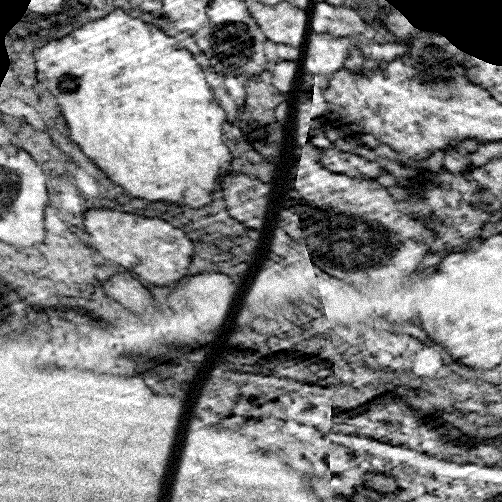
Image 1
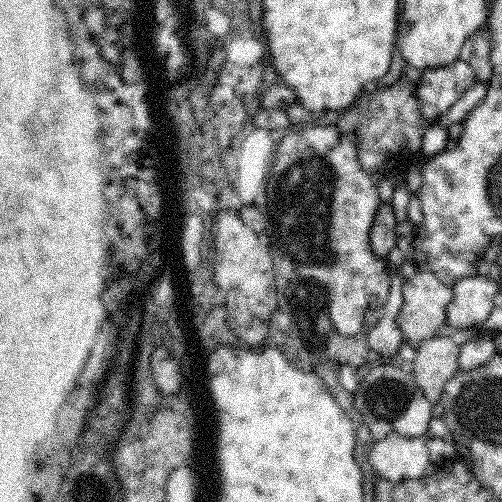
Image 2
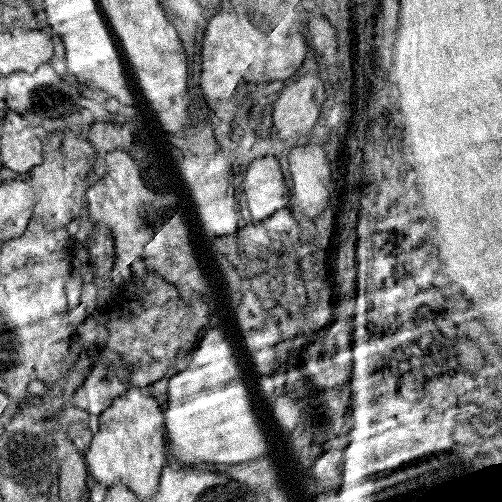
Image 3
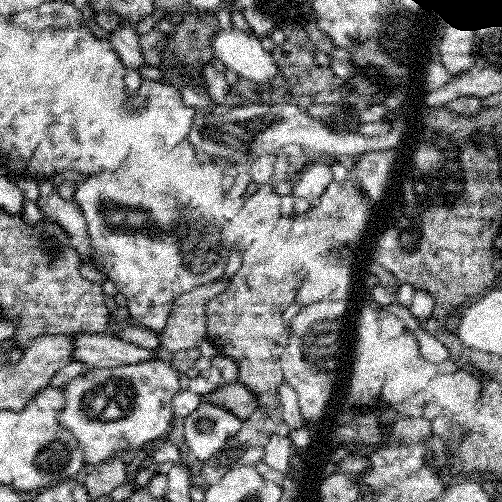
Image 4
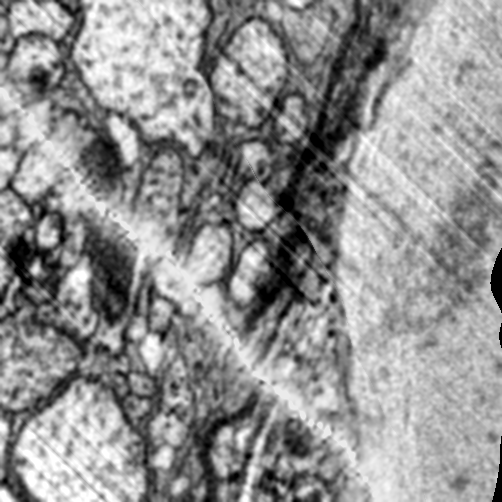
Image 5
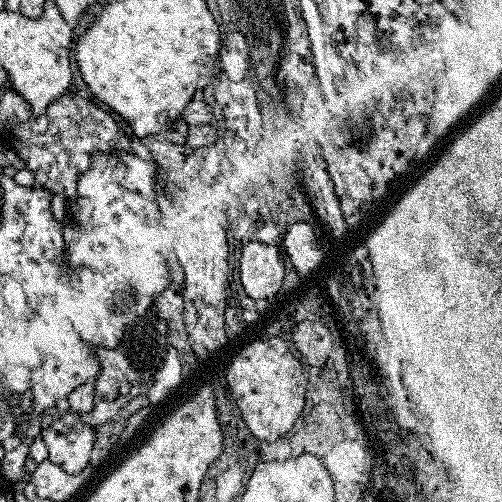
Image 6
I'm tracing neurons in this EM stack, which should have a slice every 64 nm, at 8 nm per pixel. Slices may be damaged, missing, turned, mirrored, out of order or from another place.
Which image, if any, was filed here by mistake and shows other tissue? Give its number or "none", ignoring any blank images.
4

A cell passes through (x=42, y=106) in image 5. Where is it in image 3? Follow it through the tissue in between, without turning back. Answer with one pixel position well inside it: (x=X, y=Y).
(x=75, y=147)

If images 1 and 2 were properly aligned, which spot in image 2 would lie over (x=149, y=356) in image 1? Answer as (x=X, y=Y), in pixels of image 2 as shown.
(x=128, y=314)

